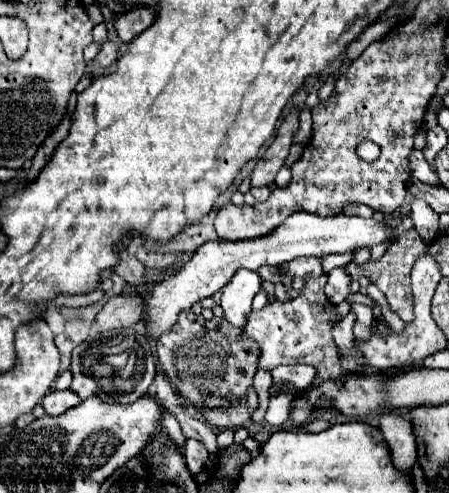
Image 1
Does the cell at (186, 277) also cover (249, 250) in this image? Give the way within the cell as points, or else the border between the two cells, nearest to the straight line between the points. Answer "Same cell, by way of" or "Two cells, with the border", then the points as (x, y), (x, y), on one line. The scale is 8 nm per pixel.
Same cell, by way of (218, 262)

